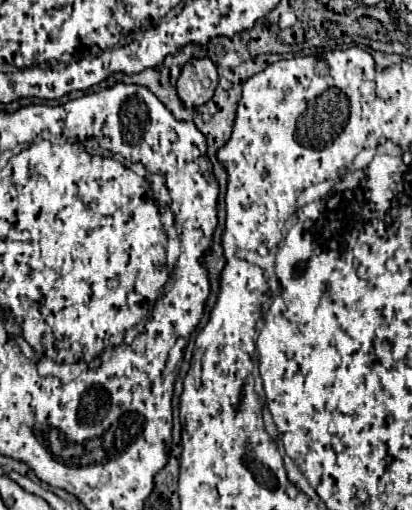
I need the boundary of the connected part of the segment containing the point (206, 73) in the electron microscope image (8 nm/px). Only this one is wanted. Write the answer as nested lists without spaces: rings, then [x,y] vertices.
[[[208,58],[192,60],[192,62],[184,64],[180,78],[176,82],[178,98],[188,108],[202,106],[212,98],[216,84],[218,84],[216,66]]]

